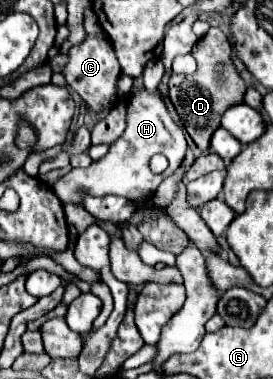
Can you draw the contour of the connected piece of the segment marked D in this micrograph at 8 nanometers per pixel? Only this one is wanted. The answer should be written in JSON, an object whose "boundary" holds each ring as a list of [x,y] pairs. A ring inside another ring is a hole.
{"boundary":[[[212,27],[192,49],[192,55],[198,61],[198,71],[192,75],[172,75],[170,77],[170,99],[186,131],[190,133],[190,137],[202,151],[208,151],[210,137],[220,127],[220,119],[224,111],[232,105],[242,103],[244,93],[246,93],[246,85],[242,77],[238,75],[230,59],[230,53],[232,53],[232,47],[230,47],[226,33],[218,27]]]}

